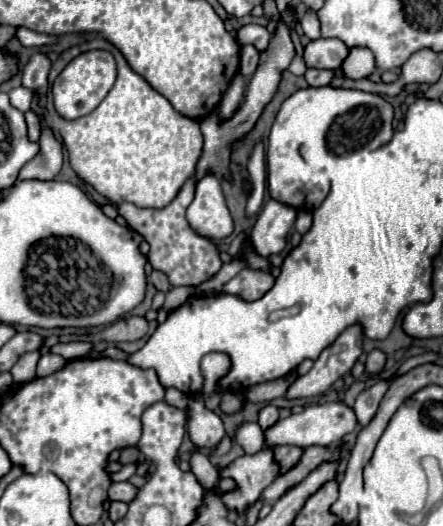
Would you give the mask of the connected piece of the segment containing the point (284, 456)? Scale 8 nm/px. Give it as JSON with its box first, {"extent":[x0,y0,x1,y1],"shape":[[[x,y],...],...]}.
{"extent":[273,446,303,472],"shape":[[[279,446],[279,448],[273,448],[273,452],[275,452],[275,460],[281,464],[281,472],[287,472],[289,468],[293,468],[299,456],[303,454],[303,450],[295,446]]]}

